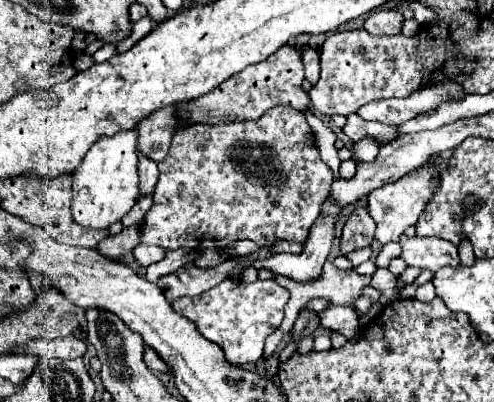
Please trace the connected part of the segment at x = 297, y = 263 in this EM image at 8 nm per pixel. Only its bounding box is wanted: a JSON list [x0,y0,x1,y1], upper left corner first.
[228,195,342,283]

